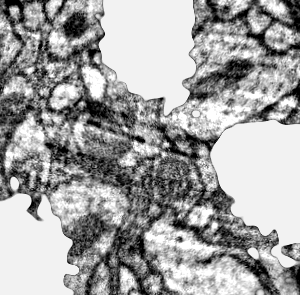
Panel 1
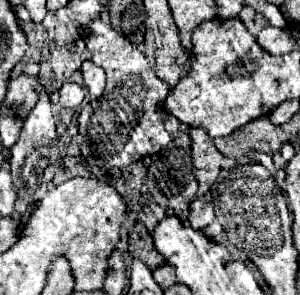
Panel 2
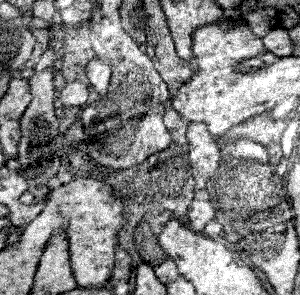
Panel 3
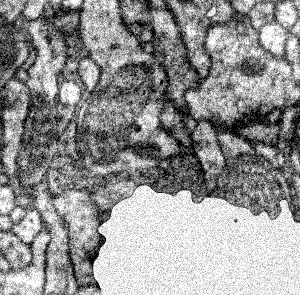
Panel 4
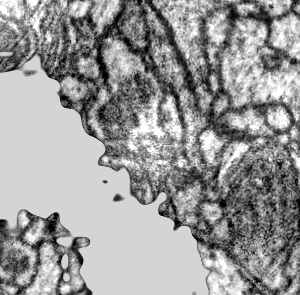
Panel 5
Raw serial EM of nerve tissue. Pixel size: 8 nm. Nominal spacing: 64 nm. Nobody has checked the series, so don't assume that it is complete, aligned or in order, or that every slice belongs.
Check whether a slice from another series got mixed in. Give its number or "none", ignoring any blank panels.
none

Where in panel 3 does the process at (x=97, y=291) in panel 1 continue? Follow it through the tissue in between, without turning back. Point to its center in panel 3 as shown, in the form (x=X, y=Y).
(x=121, y=276)

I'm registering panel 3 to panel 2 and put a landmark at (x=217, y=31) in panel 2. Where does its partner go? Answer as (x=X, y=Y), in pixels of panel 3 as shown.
(x=213, y=34)

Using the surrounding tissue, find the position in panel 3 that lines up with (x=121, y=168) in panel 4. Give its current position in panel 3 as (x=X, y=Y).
(x=130, y=162)

